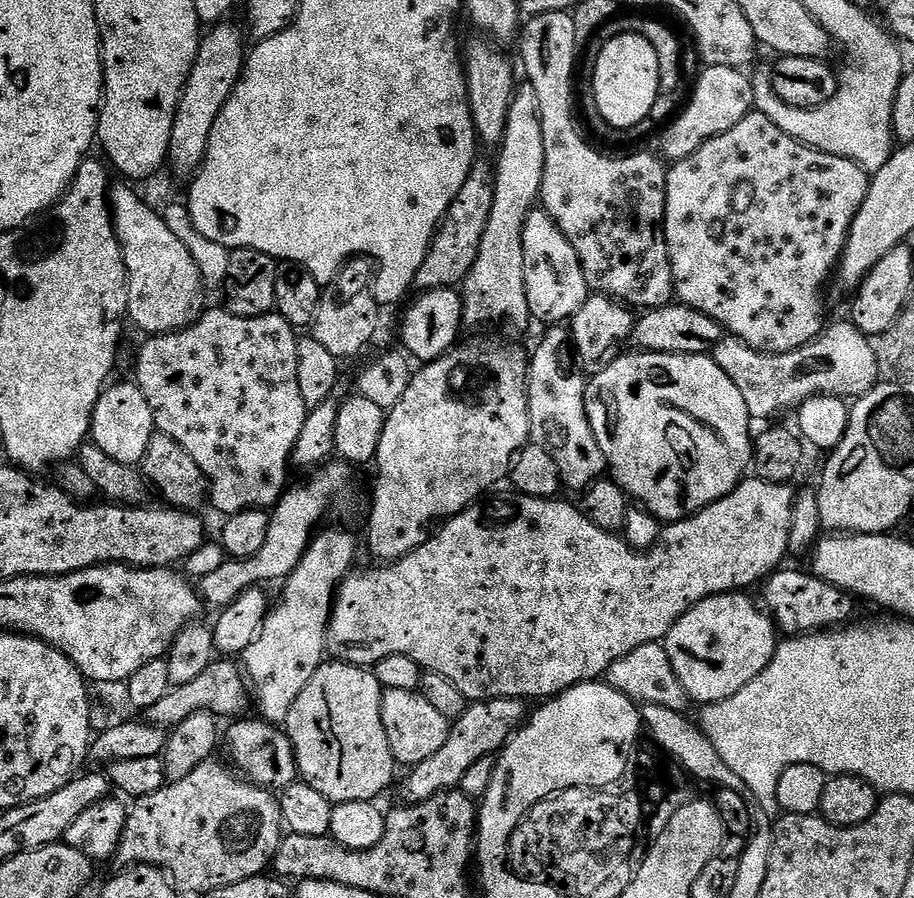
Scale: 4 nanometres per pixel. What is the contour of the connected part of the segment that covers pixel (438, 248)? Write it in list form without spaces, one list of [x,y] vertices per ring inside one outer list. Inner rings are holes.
[[[473,167],[462,190],[458,190],[454,202],[450,202],[443,221],[436,225],[432,245],[428,247],[426,258],[416,275],[417,289],[432,292],[436,288],[456,288],[463,285],[470,274],[474,258],[478,258],[478,246],[482,246],[482,230],[486,230],[490,206],[494,206],[493,173],[480,167]]]

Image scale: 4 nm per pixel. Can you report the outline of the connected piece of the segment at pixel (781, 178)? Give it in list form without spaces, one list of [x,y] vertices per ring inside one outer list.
[[[758,110],[749,112],[746,118],[742,118],[742,122],[738,122],[738,126],[726,130],[726,134],[710,138],[702,146],[698,146],[694,154],[675,161],[667,169],[667,173],[664,237],[668,247],[668,261],[672,267],[675,299],[714,318],[714,322],[718,322],[727,335],[737,336],[747,348],[759,352],[793,352],[815,340],[826,327],[824,283],[831,276],[833,279],[837,271],[840,256],[848,241],[848,231],[868,193],[869,173],[863,172],[853,160],[826,154],[790,138],[790,134],[778,130],[778,126],[774,126],[774,122],[770,122],[770,118],[766,118],[766,114]]]

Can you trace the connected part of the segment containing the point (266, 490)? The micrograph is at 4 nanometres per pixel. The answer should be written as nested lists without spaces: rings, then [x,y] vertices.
[[[209,307],[203,316],[193,322],[189,328],[183,328],[177,332],[171,332],[165,336],[153,336],[143,341],[140,348],[140,357],[136,360],[136,376],[134,383],[140,387],[142,394],[146,394],[146,402],[150,402],[150,410],[154,414],[156,431],[174,438],[180,446],[192,458],[198,462],[204,479],[208,482],[208,496],[210,504],[218,511],[224,512],[225,517],[238,514],[247,508],[271,509],[289,487],[288,472],[290,473],[290,461],[294,444],[298,442],[298,436],[302,434],[302,426],[308,417],[306,402],[302,402],[302,390],[298,390],[298,332],[292,327],[286,318],[278,314],[255,316],[254,318],[242,318],[230,314],[223,307]]]

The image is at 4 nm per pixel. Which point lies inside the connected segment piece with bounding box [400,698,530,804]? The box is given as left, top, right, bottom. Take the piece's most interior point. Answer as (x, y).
(485, 727)

